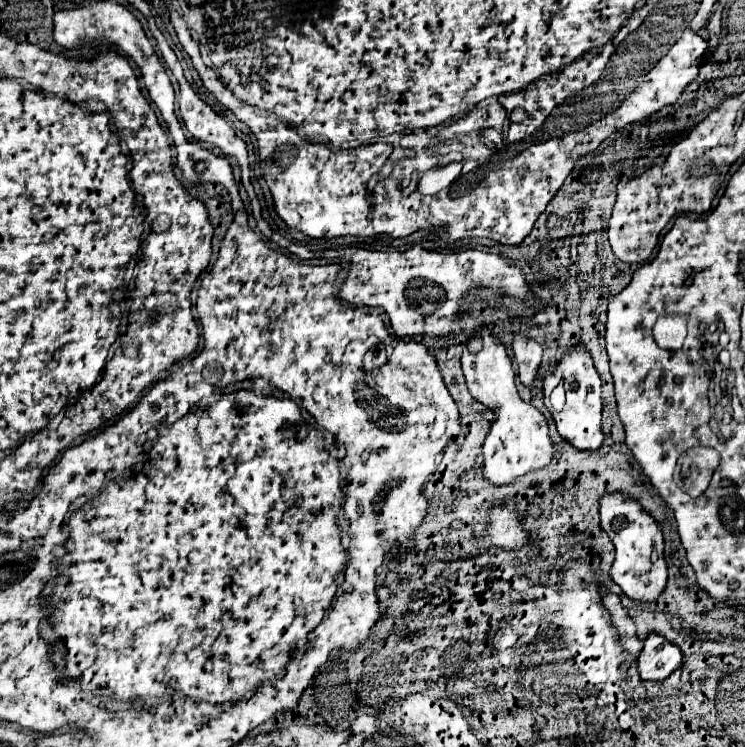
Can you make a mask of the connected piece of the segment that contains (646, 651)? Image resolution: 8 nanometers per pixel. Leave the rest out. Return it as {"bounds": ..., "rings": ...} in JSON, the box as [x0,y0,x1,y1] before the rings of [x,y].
{"bounds":[639,632,681,680],"rings":[[[651,632],[639,654],[639,674],[643,680],[665,680],[673,670],[681,666],[681,650],[667,638]]]}

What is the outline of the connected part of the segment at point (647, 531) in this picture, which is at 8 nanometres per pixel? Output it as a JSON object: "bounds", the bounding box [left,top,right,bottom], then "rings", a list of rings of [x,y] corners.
{"bounds":[599,492,667,602],"rings":[[[613,492],[605,494],[599,502],[601,528],[609,534],[615,544],[615,562],[611,566],[613,582],[623,590],[625,596],[637,602],[651,602],[663,592],[667,582],[667,564],[665,564],[665,542],[659,522],[631,496]]]}

